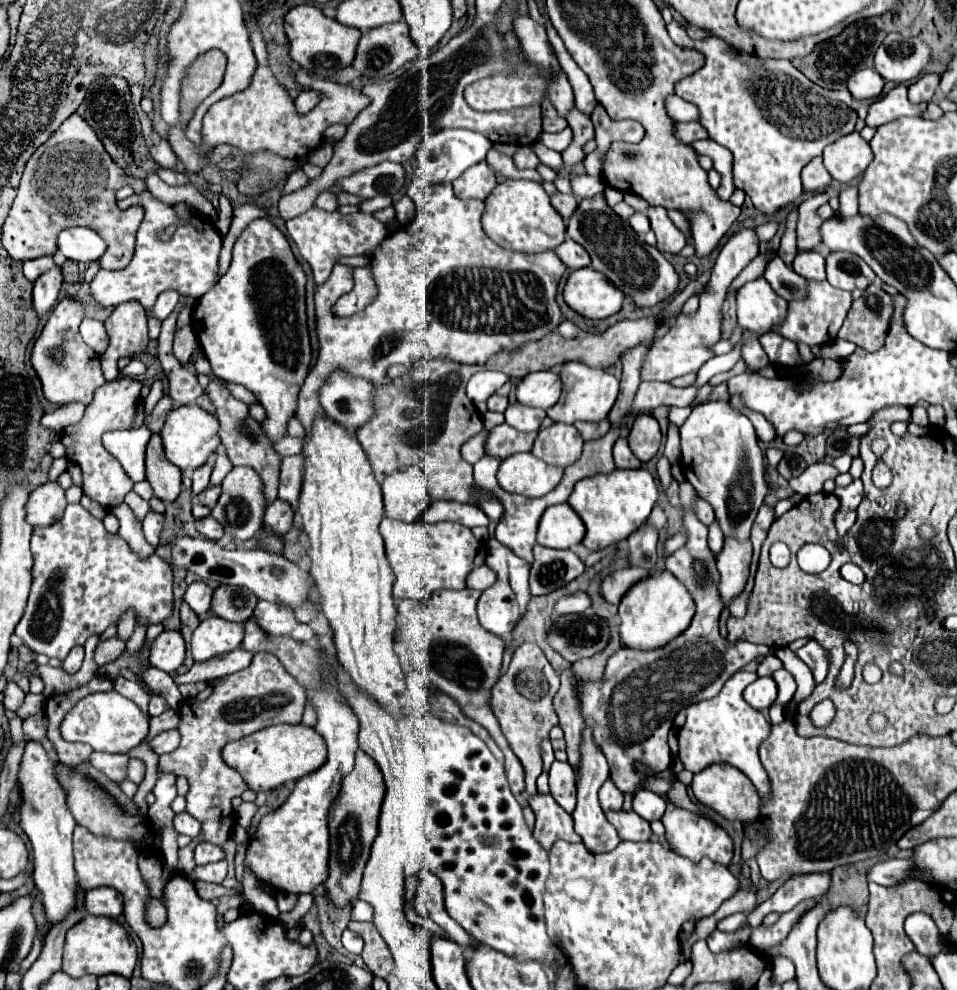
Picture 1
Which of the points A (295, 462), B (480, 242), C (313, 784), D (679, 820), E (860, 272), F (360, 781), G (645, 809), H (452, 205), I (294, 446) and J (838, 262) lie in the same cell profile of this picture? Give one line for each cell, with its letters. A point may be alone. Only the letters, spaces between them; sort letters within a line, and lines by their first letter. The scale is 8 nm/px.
A
B H
C
D
E J
F
G
I

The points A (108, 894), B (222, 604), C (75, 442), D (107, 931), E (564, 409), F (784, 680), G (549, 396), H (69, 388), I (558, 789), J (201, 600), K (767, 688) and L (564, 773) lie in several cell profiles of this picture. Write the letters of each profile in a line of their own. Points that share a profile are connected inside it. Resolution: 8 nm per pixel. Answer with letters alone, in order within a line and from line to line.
A
B
C
D
E
F
G
H
I L
J
K

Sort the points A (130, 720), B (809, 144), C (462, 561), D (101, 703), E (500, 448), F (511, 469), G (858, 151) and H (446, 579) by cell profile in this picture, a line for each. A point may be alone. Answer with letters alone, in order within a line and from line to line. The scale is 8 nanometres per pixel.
A D
B
C H
E
F
G

